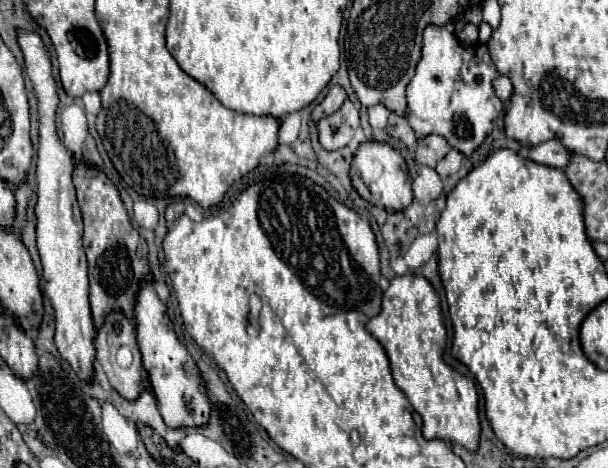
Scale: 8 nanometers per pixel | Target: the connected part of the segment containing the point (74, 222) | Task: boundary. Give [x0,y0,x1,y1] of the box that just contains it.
[17,30,95,380]

